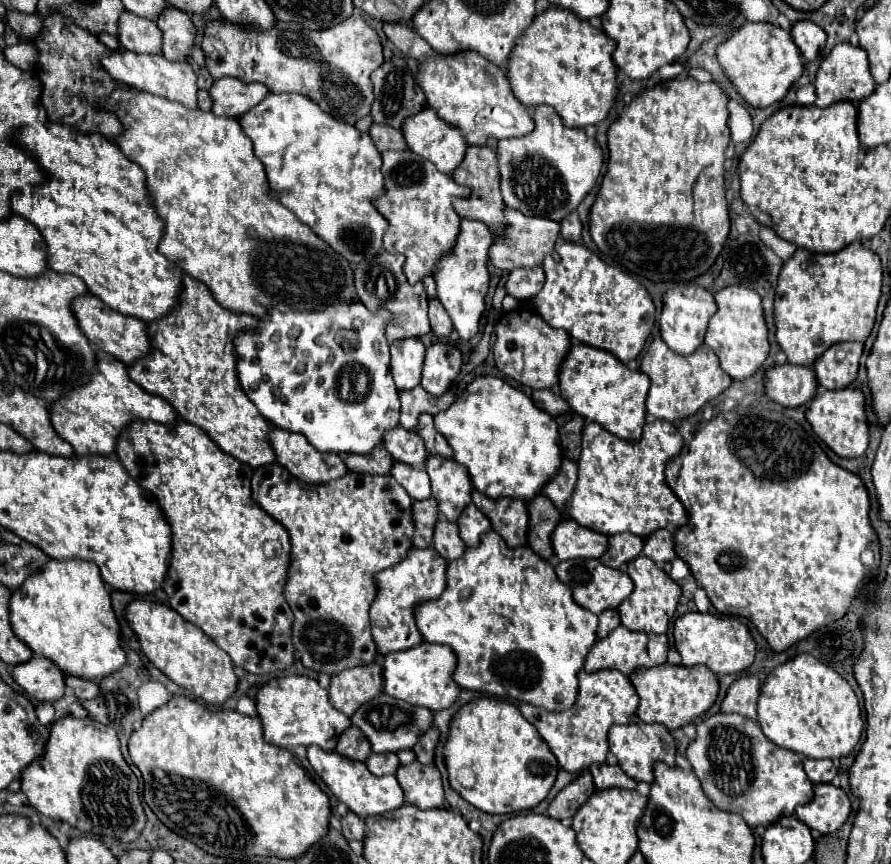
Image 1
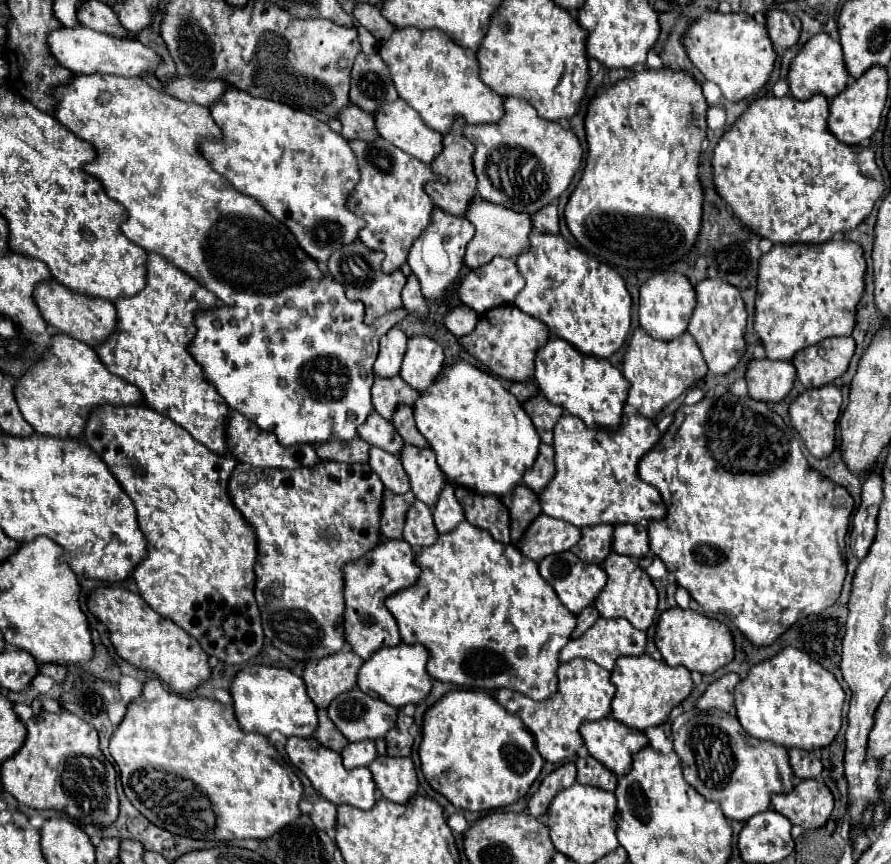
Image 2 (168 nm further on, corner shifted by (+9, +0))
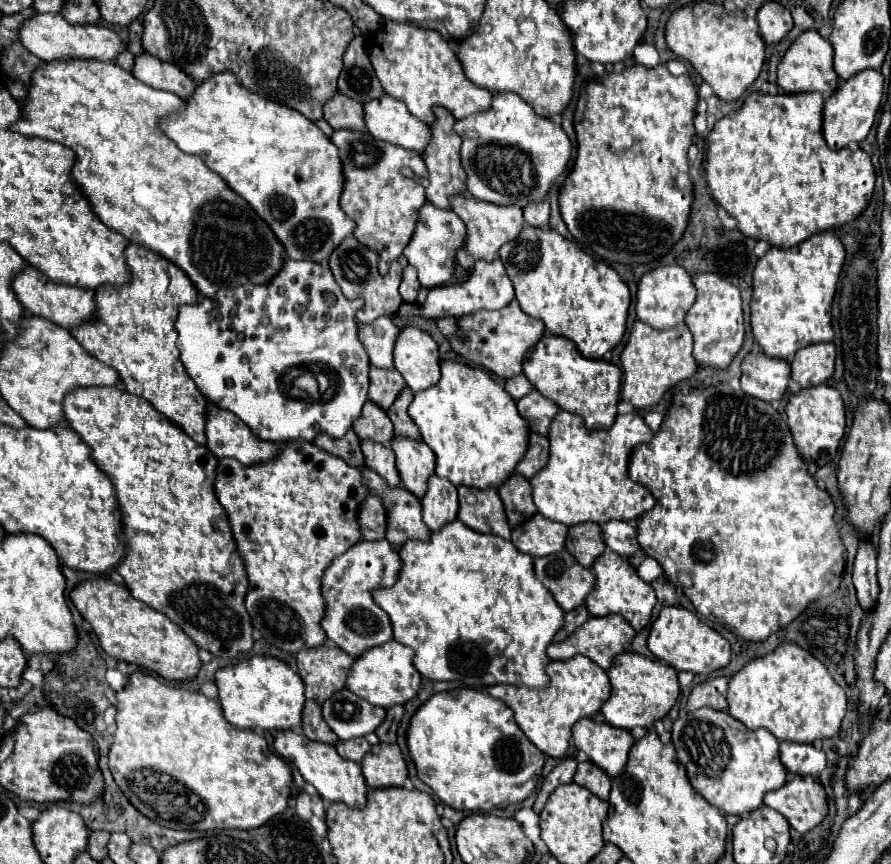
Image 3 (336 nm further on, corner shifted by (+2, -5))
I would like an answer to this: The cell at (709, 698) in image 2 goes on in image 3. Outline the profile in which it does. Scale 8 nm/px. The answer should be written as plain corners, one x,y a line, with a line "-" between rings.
716,676
710,680
704,680
702,684
696,684
688,696
688,704
686,708
698,710
698,708
714,708
714,710
726,710
728,702
726,702
726,690
728,690
728,678
724,676

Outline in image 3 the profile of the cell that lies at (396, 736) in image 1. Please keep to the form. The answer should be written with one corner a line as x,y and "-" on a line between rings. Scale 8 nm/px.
342,688
342,692
334,692
328,702
322,704
322,714
340,740
350,740
374,732
386,712
360,696
354,696
348,688

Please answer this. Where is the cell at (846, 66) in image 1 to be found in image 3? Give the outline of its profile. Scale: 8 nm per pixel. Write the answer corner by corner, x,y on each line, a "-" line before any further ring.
816,30
802,32
786,50
778,64
778,86
784,92
820,92
824,98
828,98
836,86
838,76
832,68
832,46
828,40
824,40

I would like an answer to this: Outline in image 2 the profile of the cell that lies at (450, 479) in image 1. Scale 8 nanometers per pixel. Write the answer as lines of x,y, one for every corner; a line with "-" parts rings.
405,445
401,449
401,463
411,479
411,491
415,497
425,505
435,507
447,479
445,473
437,467
433,451

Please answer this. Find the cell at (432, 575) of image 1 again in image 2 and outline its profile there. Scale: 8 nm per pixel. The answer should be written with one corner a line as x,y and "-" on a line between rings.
387,539
381,541
379,547
369,551
359,561
347,563
343,569
345,569
343,627
351,649
355,649
355,653
361,655
363,659
369,659
369,655
373,655
373,651
379,651
381,647
395,647
401,641
401,635
397,621
393,619
389,609
385,609
385,599
417,583
421,569
417,565
417,553
405,541

